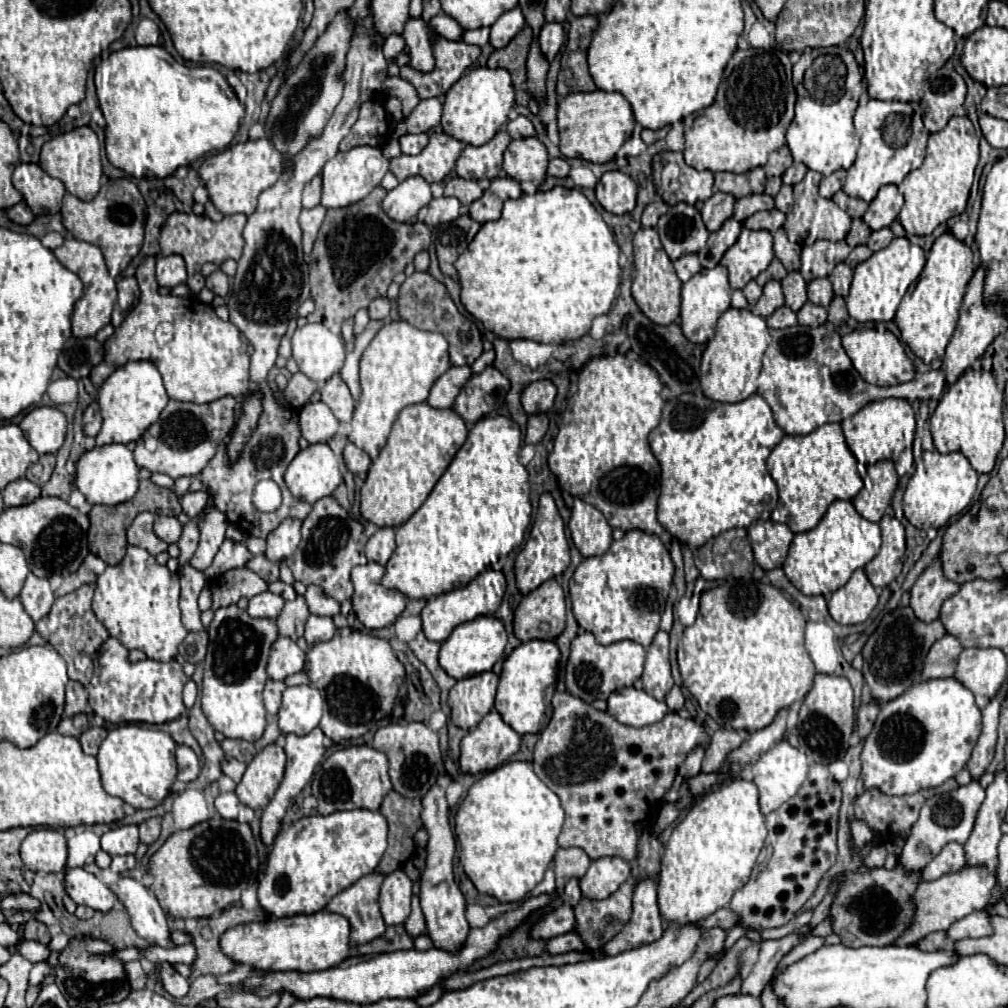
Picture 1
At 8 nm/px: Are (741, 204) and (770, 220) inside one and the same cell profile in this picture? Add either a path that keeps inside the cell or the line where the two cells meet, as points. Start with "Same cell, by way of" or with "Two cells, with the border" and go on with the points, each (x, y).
Two cells, with the border (743, 224), (744, 221), (746, 221), (748, 217), (754, 215), (754, 213), (757, 213), (758, 211), (772, 211), (772, 209), (775, 208)

